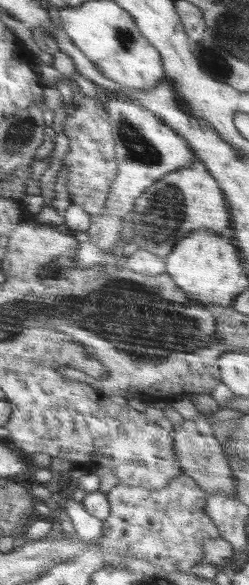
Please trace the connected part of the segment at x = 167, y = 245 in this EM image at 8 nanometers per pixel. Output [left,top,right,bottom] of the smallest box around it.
[130,159,232,259]

